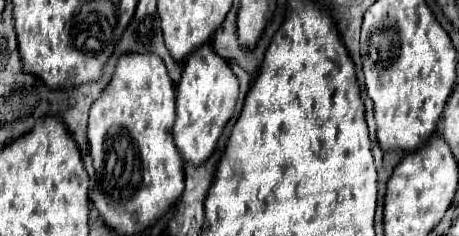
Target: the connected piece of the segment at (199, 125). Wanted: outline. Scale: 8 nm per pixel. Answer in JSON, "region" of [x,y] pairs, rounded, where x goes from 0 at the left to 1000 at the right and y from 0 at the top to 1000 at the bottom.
{"region":[[[458,186],[431,195],[414,246],[405,246],[397,288],[397,331],[383,364],[383,517],[379,517],[379,602],[397,653],[397,669],[423,703],[440,695],[510,483],[510,441],[519,415],[519,331],[505,305],[501,271],[488,246],[466,229]]]}

